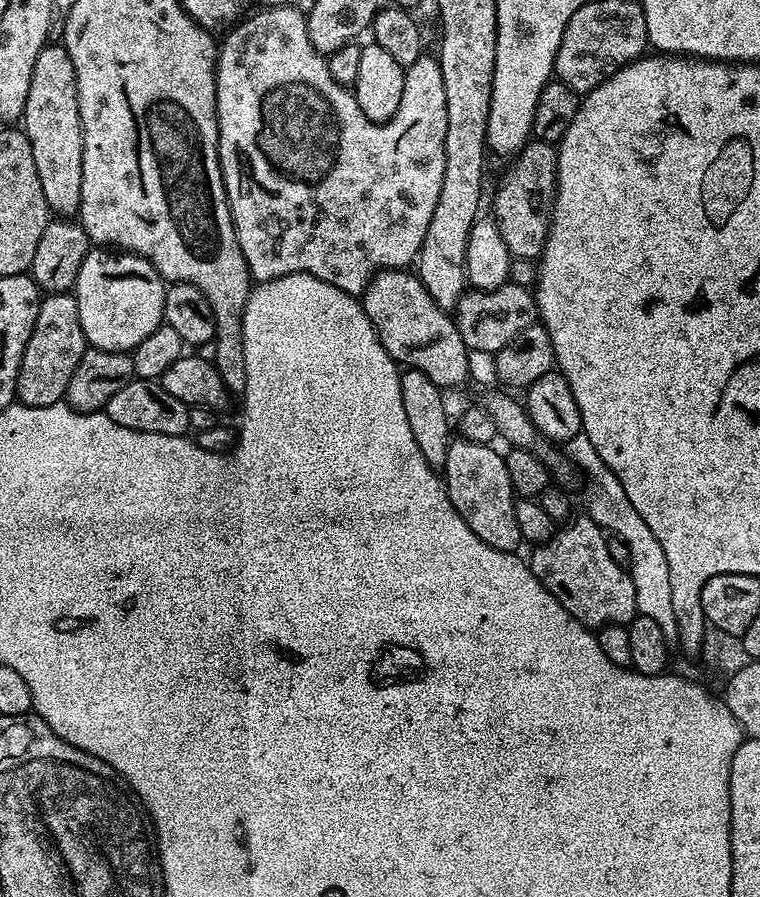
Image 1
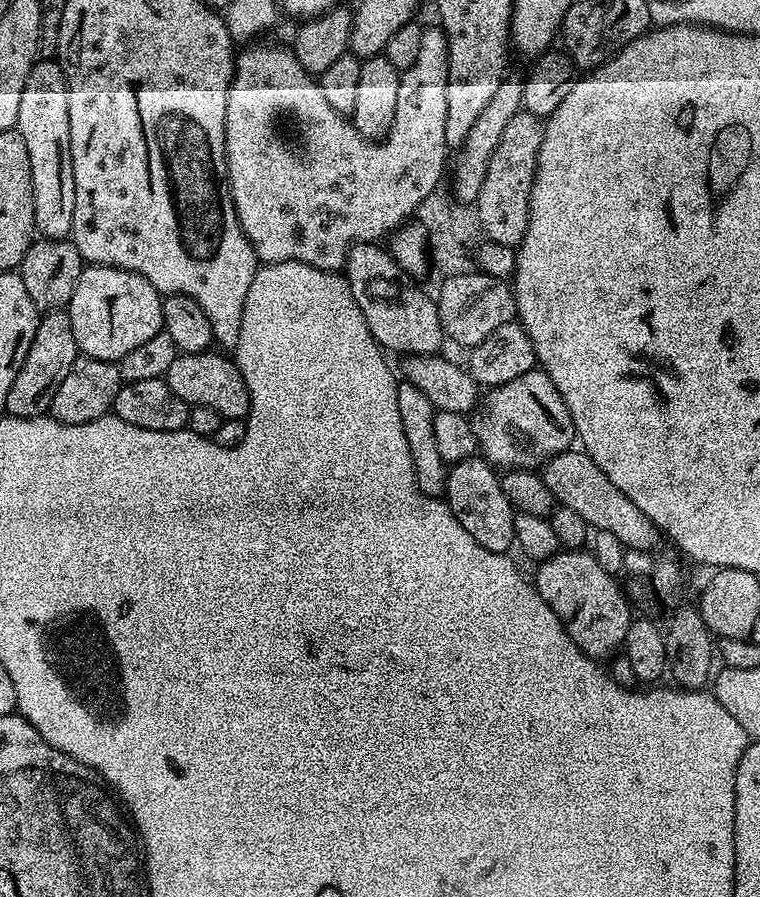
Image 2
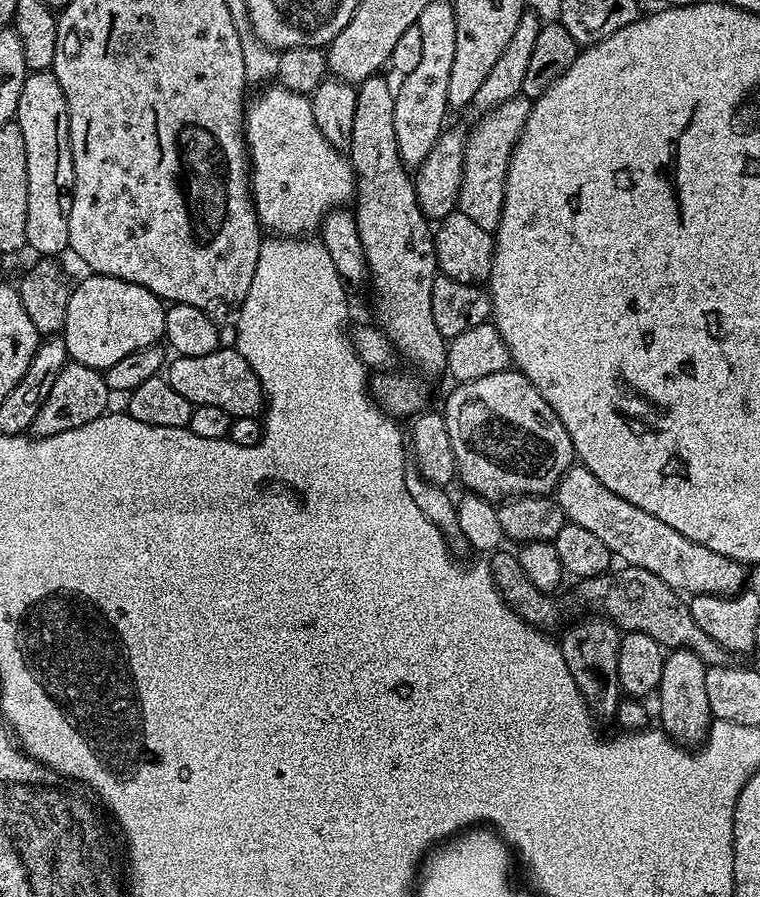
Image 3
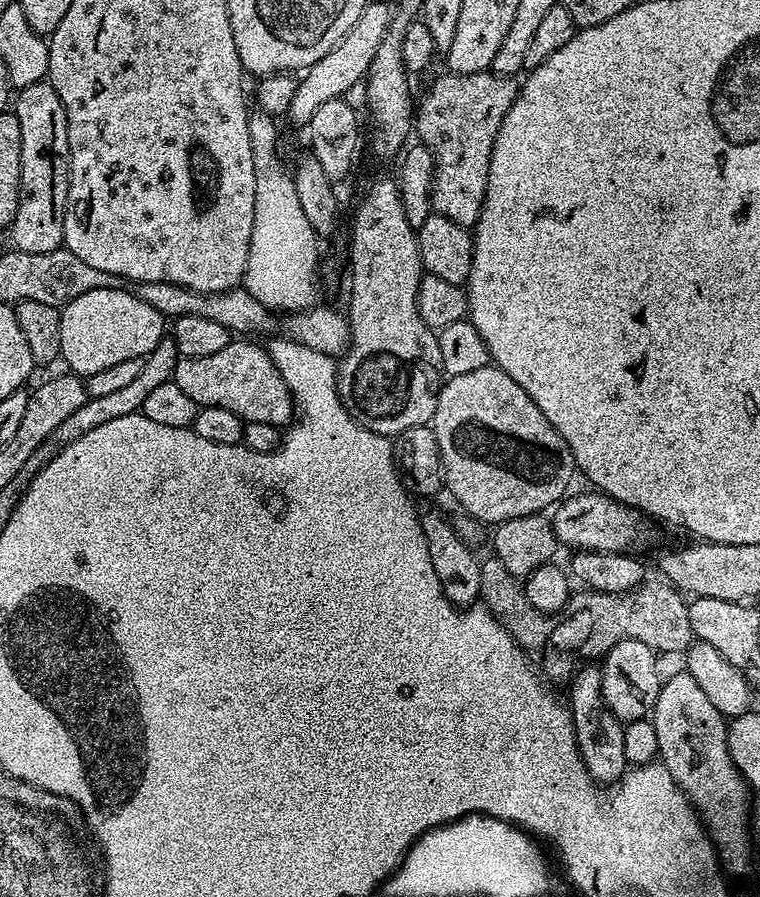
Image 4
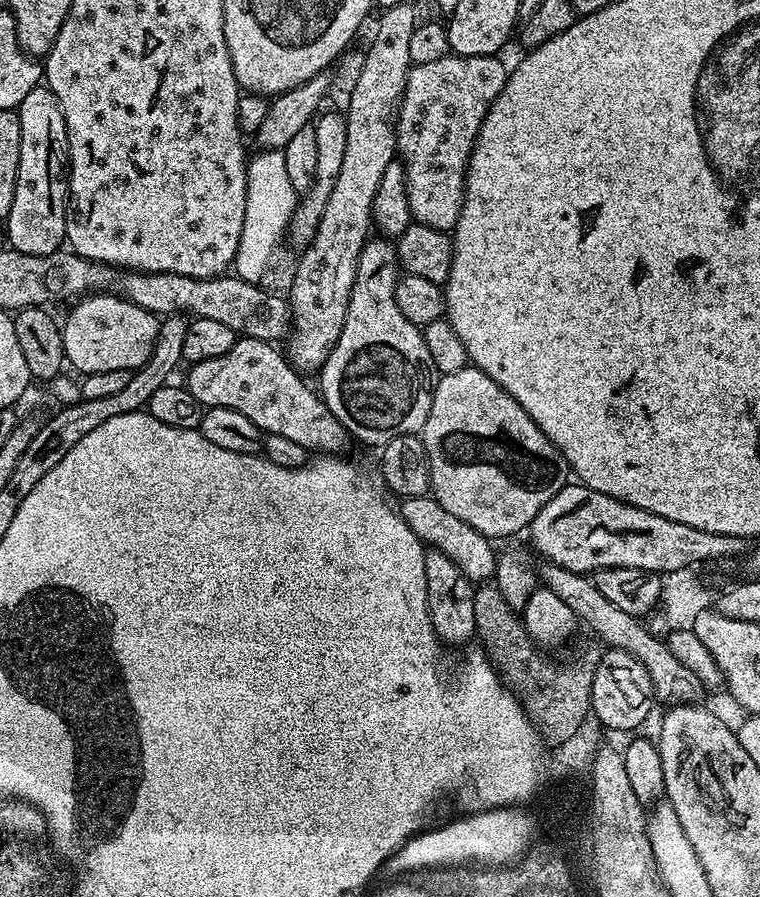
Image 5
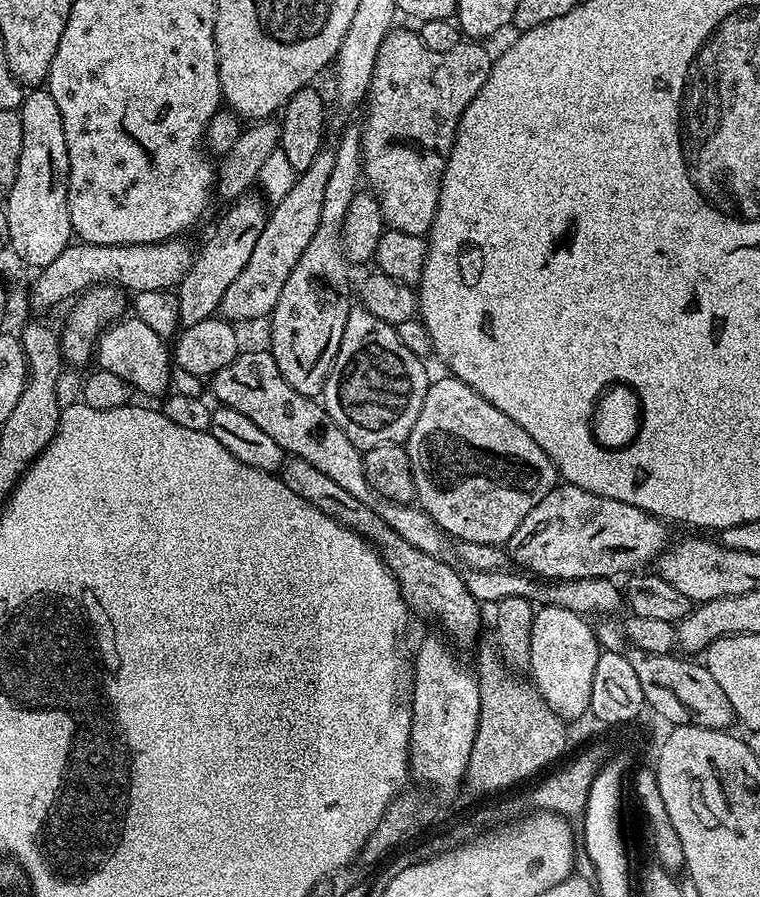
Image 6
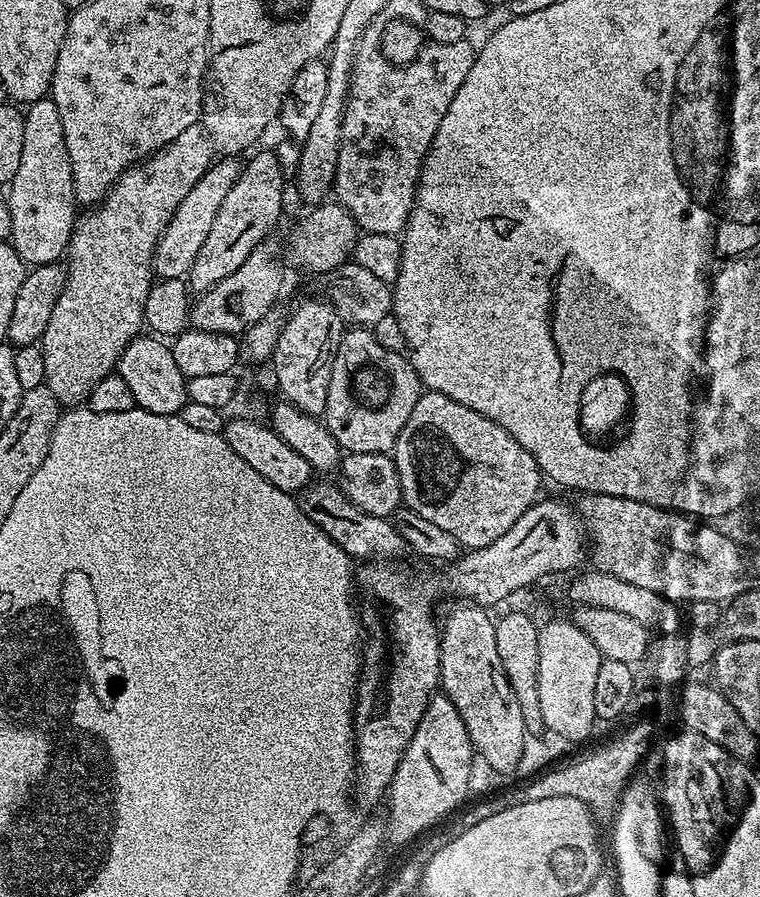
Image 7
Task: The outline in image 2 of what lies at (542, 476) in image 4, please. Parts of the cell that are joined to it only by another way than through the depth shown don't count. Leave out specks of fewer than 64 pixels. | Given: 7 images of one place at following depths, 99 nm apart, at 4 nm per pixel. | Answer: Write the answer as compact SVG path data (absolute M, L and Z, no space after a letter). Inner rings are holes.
M533 370L491 389L483 401L484 413L475 425L478 452L497 470L539 469L558 454L569 451L576 440L576 427L562 394L542 370Z

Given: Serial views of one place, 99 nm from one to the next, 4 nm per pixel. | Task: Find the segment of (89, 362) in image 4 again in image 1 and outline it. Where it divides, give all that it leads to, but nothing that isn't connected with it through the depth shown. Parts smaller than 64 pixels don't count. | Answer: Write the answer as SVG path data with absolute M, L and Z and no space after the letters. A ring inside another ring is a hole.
M100 246L89 250L82 262L82 270L78 270L74 295L78 302L78 322L82 326L85 341L93 348L110 350L111 352L131 353L154 330L164 323L164 277L154 270L154 266L146 258L136 256L123 250L109 250Z

